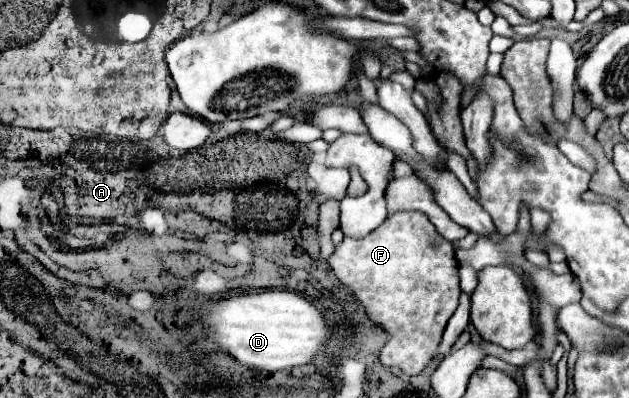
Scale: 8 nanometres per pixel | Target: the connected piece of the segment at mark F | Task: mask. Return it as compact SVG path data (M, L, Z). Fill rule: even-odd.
M397 211L363 239L345 235L329 257L329 265L337 279L353 291L367 315L391 333L389 343L379 353L379 361L387 367L399 367L405 375L419 375L435 357L445 325L459 303L459 263L453 245L437 233L435 225L421 211Z

